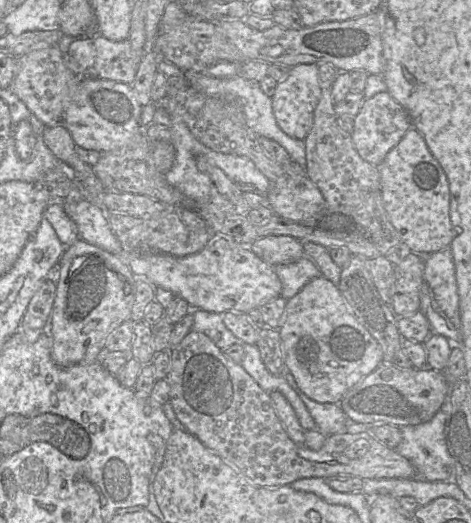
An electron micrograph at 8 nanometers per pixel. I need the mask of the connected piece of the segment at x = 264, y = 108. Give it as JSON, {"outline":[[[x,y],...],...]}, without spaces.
{"outline":[[[229,61],[217,62],[203,71],[183,71],[184,79],[186,82],[199,91],[202,94],[208,95],[221,95],[220,100],[215,99],[215,117],[227,117],[238,125],[247,125],[257,135],[264,136],[278,142],[282,147],[286,149],[291,159],[295,162],[306,167],[306,144],[304,140],[294,139],[284,133],[277,124],[273,107],[272,98],[267,96],[260,87],[260,82],[249,80],[239,74],[239,68],[241,64],[237,64]]]}

